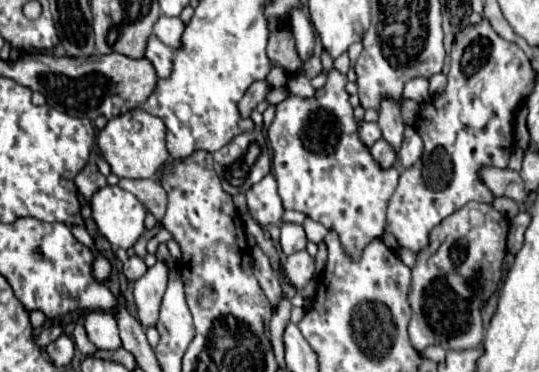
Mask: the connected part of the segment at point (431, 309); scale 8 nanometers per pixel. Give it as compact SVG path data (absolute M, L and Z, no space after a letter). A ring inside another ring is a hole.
M484 202L466 204L430 232L430 244L418 252L416 266L412 268L412 284L408 292L412 308L408 336L416 352L422 354L434 344L446 350L482 346L484 326L480 310L496 292L502 278L506 236L508 220ZM476 214L482 214L484 220L476 220Z

